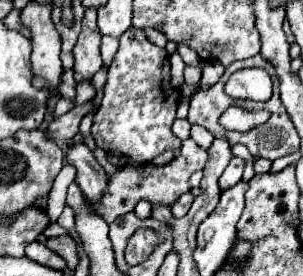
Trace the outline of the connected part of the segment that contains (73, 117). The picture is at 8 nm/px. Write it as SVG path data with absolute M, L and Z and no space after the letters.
M89 100L89 102L81 104L81 106L71 108L67 114L55 118L49 124L49 128L47 128L49 138L55 140L55 142L67 142L67 140L71 140L79 132L79 124L81 124L83 116L91 114L93 110L95 110L95 104L93 104L93 100Z

